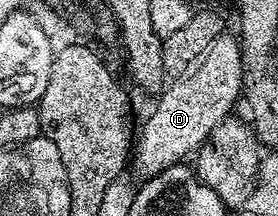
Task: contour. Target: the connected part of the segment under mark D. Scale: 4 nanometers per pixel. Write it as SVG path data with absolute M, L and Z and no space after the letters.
M223 33L218 36L208 47L204 55L192 59L188 67L184 67L182 73L177 74L162 90L158 101L154 105L154 110L150 113L150 118L142 125L142 138L137 138L136 148L132 153L132 169L138 176L139 182L150 180L160 171L168 167L185 162L186 156L193 154L202 148L210 139L210 133L220 122L225 121L227 117L235 112L234 104L239 103L242 97L242 57L241 49L237 38L232 34Z

